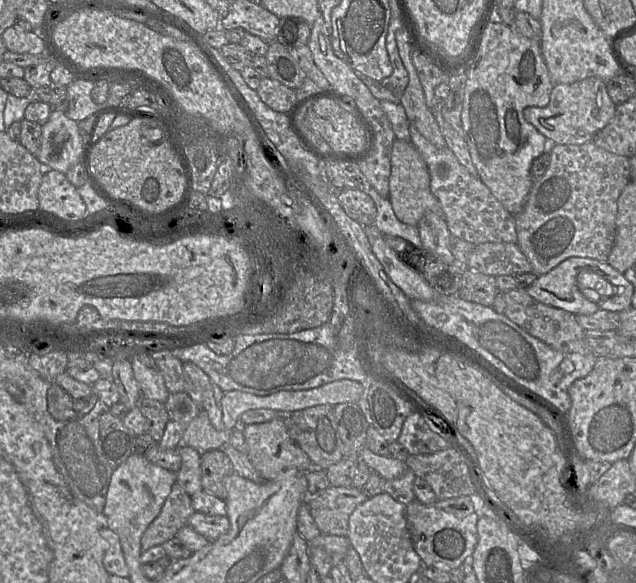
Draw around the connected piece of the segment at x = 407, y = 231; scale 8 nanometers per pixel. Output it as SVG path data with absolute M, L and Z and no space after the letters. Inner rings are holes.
M358 187L358 188L352 188L352 189L363 190L372 198L377 208L377 217L374 221L374 225L383 235L401 237L405 239L406 241L408 241L413 247L422 248L422 242L420 239L418 227L411 226L411 225L401 222L396 217L389 198L384 198L380 196L372 187Z

